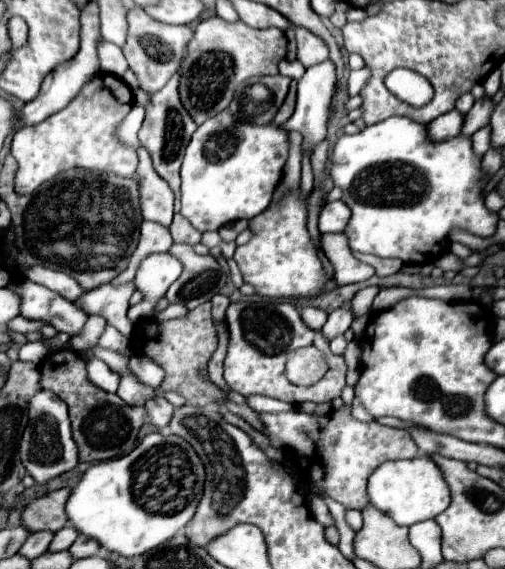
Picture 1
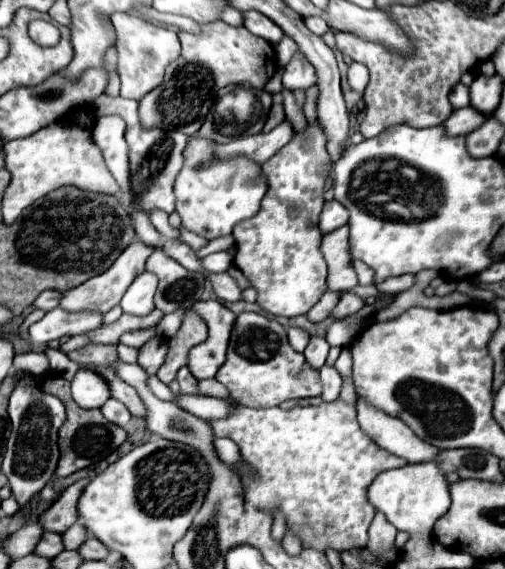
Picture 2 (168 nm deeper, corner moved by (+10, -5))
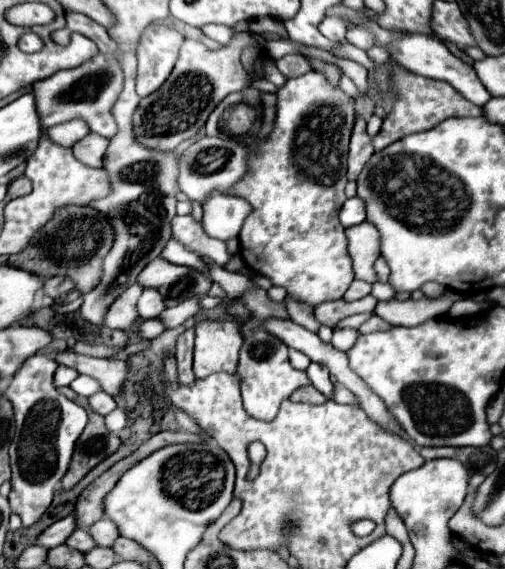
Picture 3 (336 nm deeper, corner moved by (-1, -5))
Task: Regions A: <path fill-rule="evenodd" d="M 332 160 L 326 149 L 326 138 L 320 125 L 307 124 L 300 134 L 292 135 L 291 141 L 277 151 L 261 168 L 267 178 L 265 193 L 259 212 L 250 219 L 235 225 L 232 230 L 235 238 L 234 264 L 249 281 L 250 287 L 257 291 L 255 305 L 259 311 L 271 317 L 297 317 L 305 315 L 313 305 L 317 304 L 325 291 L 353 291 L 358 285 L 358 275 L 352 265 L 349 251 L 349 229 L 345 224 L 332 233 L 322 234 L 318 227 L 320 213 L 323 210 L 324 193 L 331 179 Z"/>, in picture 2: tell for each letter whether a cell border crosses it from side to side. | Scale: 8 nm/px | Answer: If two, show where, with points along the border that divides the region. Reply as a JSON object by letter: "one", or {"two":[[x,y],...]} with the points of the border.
{"A":{"two":[[323,234],[319,243],[319,249],[327,267],[325,281],[327,290]]}}

